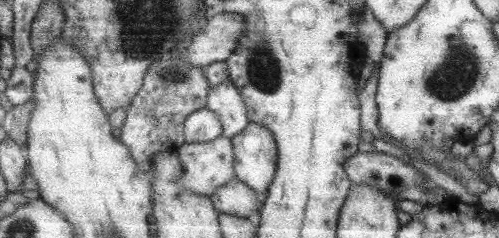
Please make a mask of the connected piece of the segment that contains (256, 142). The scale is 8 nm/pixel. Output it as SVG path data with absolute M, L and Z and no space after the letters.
M250 122L233 138L235 176L254 192L268 192L277 168L275 136L259 122Z

